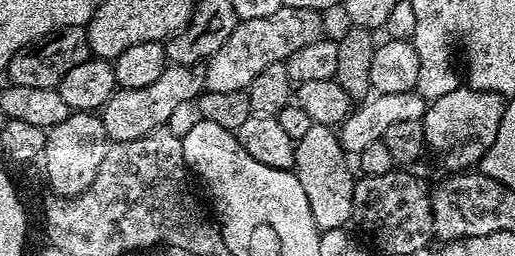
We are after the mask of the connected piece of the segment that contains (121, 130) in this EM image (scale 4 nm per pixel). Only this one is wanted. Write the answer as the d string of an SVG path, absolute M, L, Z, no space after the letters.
M169 65L153 81L153 85L145 85L141 89L119 89L112 94L110 103L105 108L107 138L116 143L128 143L140 139L157 128L170 124L175 110L191 95L191 71L187 67Z

